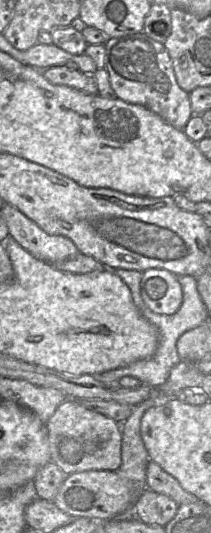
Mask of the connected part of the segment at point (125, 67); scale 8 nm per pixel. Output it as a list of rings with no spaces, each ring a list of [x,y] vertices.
[[[145,33],[109,38],[105,43],[105,68],[118,99],[144,106],[180,130],[193,116],[190,95],[179,87],[168,51]]]

